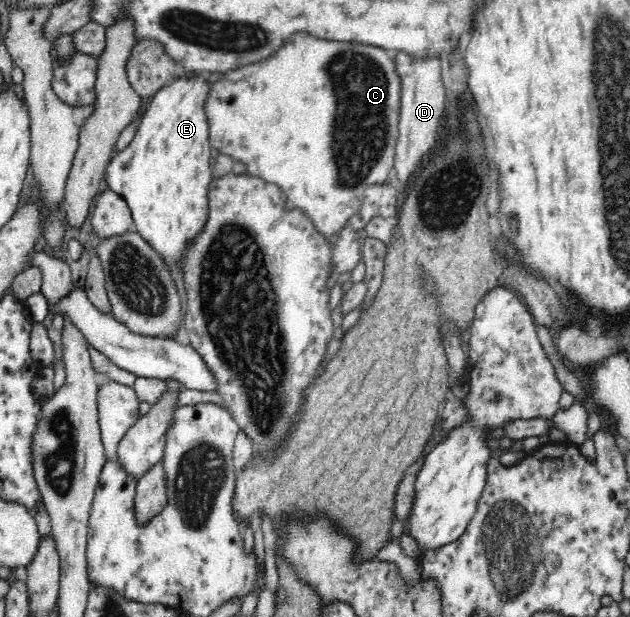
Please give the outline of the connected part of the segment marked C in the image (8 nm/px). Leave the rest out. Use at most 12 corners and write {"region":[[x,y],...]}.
{"region":[[304,30],[220,73],[209,145],[337,236],[393,170],[392,53]]}

